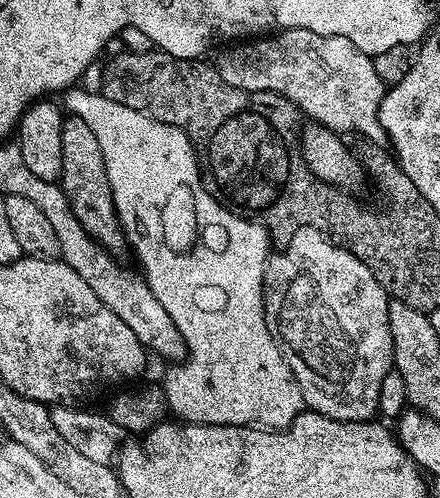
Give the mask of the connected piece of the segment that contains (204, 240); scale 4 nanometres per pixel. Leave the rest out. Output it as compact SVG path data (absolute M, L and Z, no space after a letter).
M68 90L63 93L62 104L71 115L82 118L82 122L90 125L94 130L94 138L98 138L98 146L102 146L102 158L106 168L106 178L110 184L116 213L120 219L120 225L124 231L124 238L130 252L140 259L138 265L145 282L154 290L154 298L162 304L166 314L170 314L174 326L178 326L178 334L182 334L186 355L183 360L173 363L164 372L164 402L169 413L172 412L177 421L190 424L238 424L241 426L259 426L269 430L287 428L294 422L294 418L305 411L304 399L300 393L298 382L290 370L290 366L280 353L280 346L273 329L264 317L264 267L268 265L270 255L270 237L268 231L257 221L248 220L244 216L237 216L229 208L224 207L211 191L206 187L202 179L202 165L192 146L192 140L181 128L175 128L173 124L163 124L154 118L150 118L145 112L130 110L130 106L122 106L118 102L106 99L102 94L96 96L92 92L76 92Z

